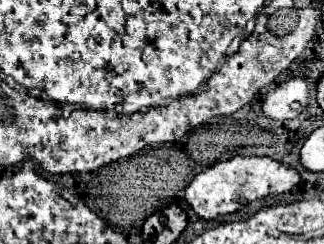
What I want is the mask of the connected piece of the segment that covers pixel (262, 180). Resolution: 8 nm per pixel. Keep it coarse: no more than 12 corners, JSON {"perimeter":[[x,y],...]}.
{"perimeter":[[234,156],[200,172],[186,202],[204,220],[282,194],[300,174]]}

